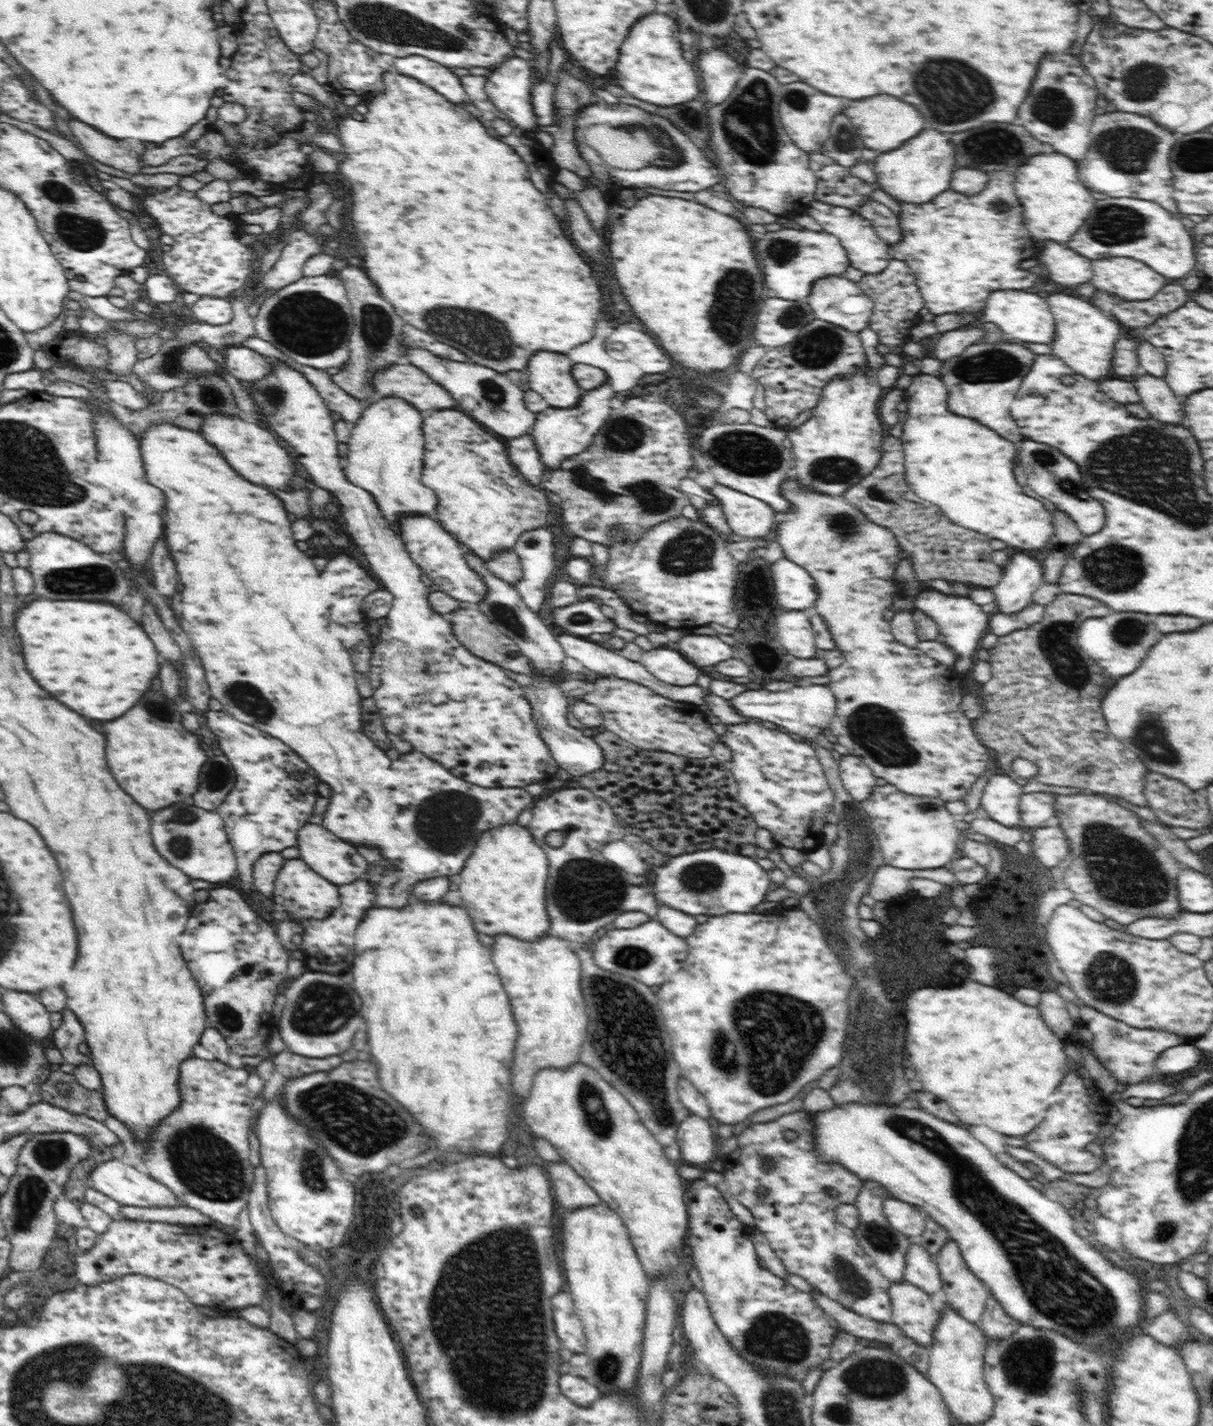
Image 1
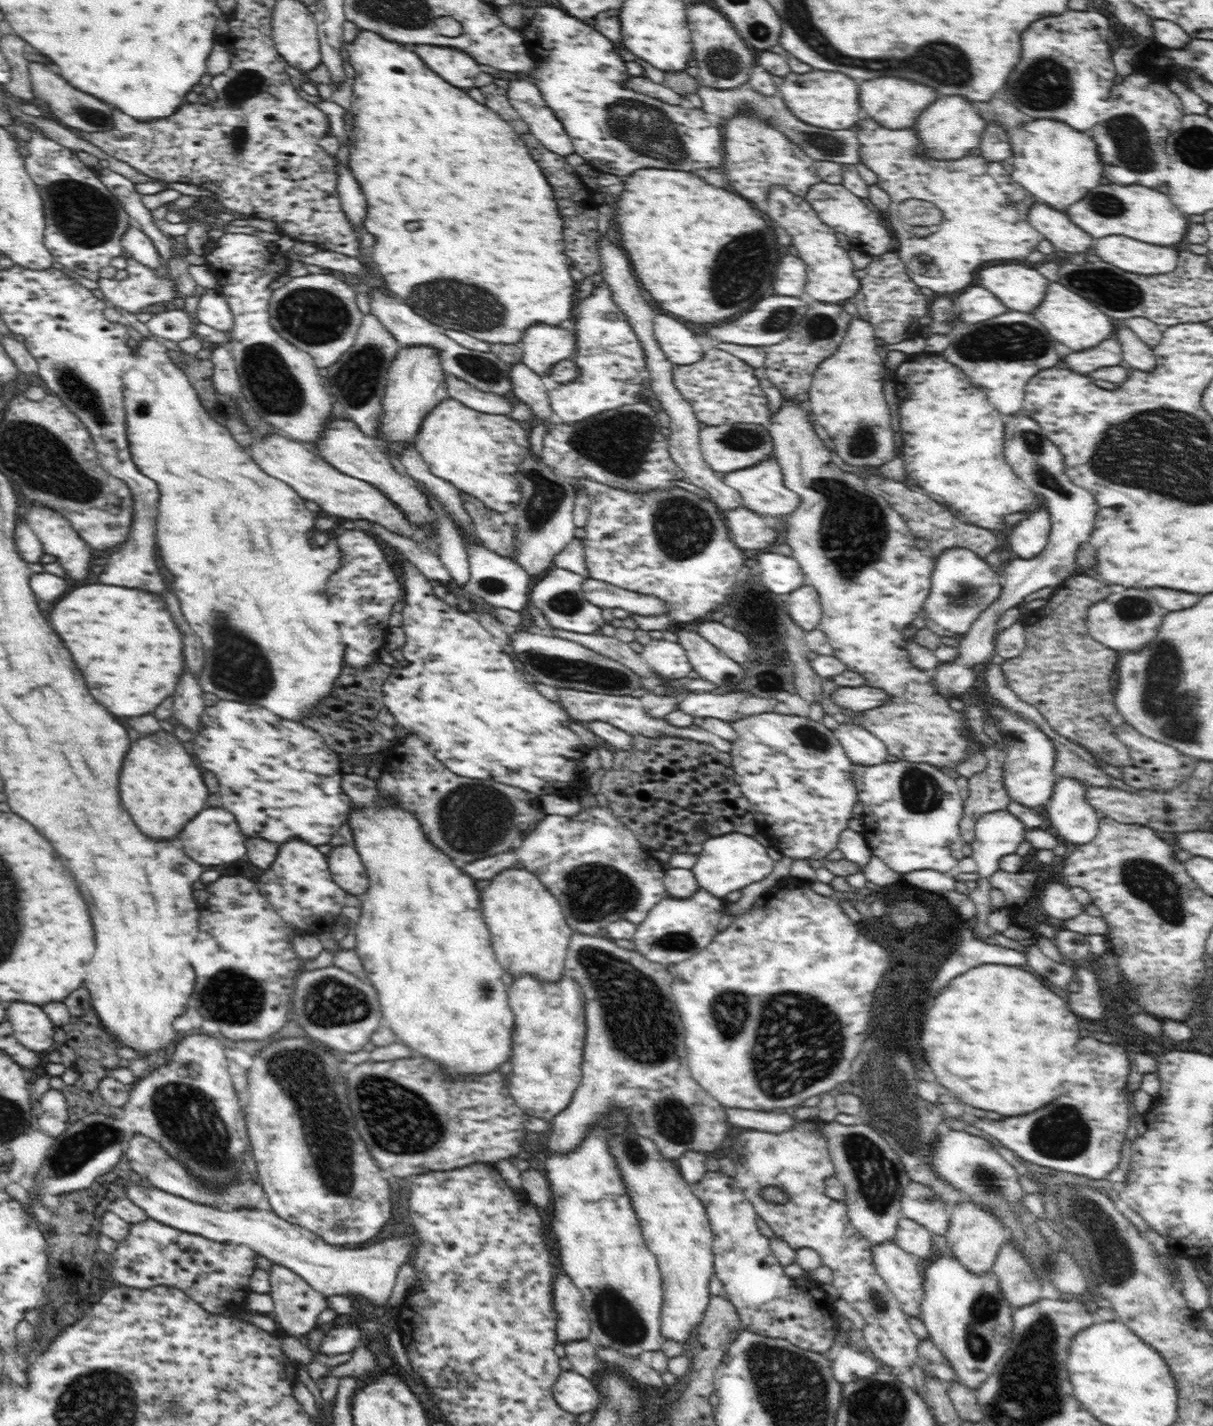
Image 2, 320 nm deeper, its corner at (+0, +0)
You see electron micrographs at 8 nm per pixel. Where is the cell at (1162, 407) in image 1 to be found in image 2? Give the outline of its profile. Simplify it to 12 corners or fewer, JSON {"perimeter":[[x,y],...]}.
{"perimeter":[[1117,323],[1116,340],[1131,369],[1156,366],[1153,349]]}

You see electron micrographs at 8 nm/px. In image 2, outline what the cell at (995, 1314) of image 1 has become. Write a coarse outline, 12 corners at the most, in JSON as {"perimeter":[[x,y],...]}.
{"perimeter":[[1008,1240],[992,1271],[1012,1308],[1036,1302],[1039,1278]]}

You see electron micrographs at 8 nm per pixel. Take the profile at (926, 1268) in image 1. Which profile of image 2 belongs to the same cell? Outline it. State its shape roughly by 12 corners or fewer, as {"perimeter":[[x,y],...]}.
{"perimeter":[[902,1216],[897,1220],[896,1245],[930,1258],[932,1234],[922,1223]]}

